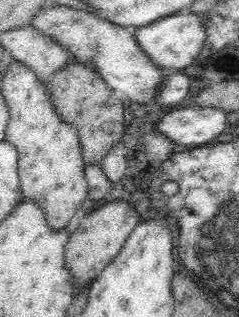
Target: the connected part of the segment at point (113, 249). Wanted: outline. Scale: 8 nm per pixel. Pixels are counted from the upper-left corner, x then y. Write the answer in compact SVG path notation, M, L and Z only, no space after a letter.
M113 199L99 208L89 209L75 221L67 243L64 245L65 267L74 277L75 293L79 285L94 280L105 265L111 263L113 257L119 253L129 233L139 223L141 217L132 201Z

